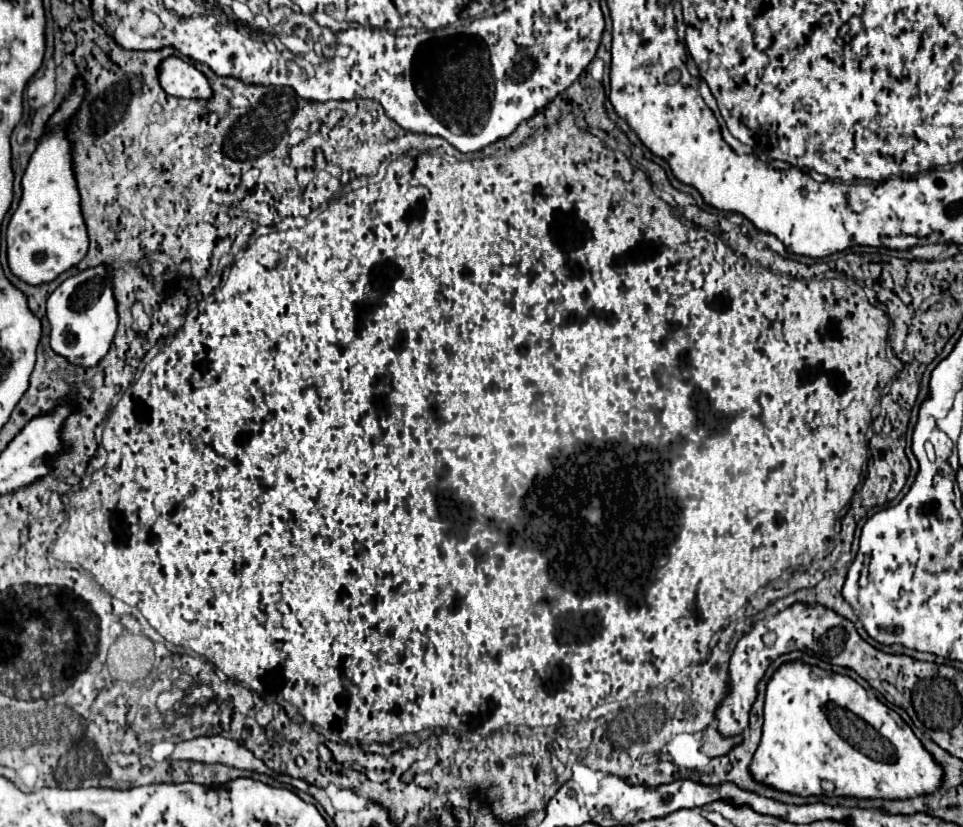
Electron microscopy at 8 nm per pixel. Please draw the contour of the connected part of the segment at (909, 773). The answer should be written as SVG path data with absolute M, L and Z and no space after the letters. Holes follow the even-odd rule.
M802 660L784 662L768 680L764 732L749 768L758 782L800 796L822 794L822 780L830 780L834 784L834 794L838 796L886 800L930 794L936 786L940 786L940 766L932 762L932 756L924 750L912 728L892 708L882 704L850 676L822 670L820 666L810 666ZM828 702L848 708L874 726L874 730L894 746L896 760L872 760L840 738L826 720L824 704Z

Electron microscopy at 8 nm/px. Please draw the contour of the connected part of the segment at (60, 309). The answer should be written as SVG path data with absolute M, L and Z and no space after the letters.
M106 264L86 268L76 276L66 278L48 298L46 314L52 326L50 346L56 354L68 358L72 364L96 366L108 352L118 326L118 302L114 296L112 274Z

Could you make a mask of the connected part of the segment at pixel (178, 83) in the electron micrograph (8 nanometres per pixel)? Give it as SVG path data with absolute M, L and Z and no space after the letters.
M168 56L160 62L158 82L164 88L164 92L170 96L204 98L204 100L212 96L206 76L200 70L196 70L192 64L176 56Z

